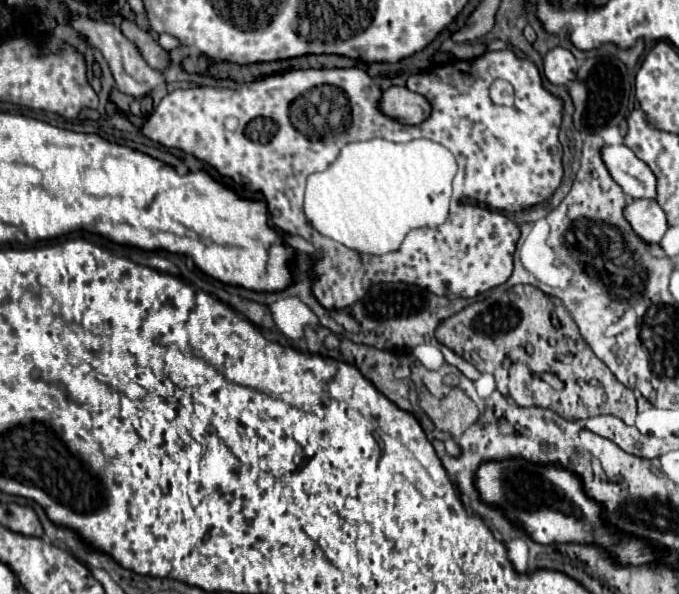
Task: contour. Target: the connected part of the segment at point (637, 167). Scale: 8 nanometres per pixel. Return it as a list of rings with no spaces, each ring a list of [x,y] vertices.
[[[604,145],[600,153],[610,177],[628,197],[656,199],[656,177],[626,145]]]

